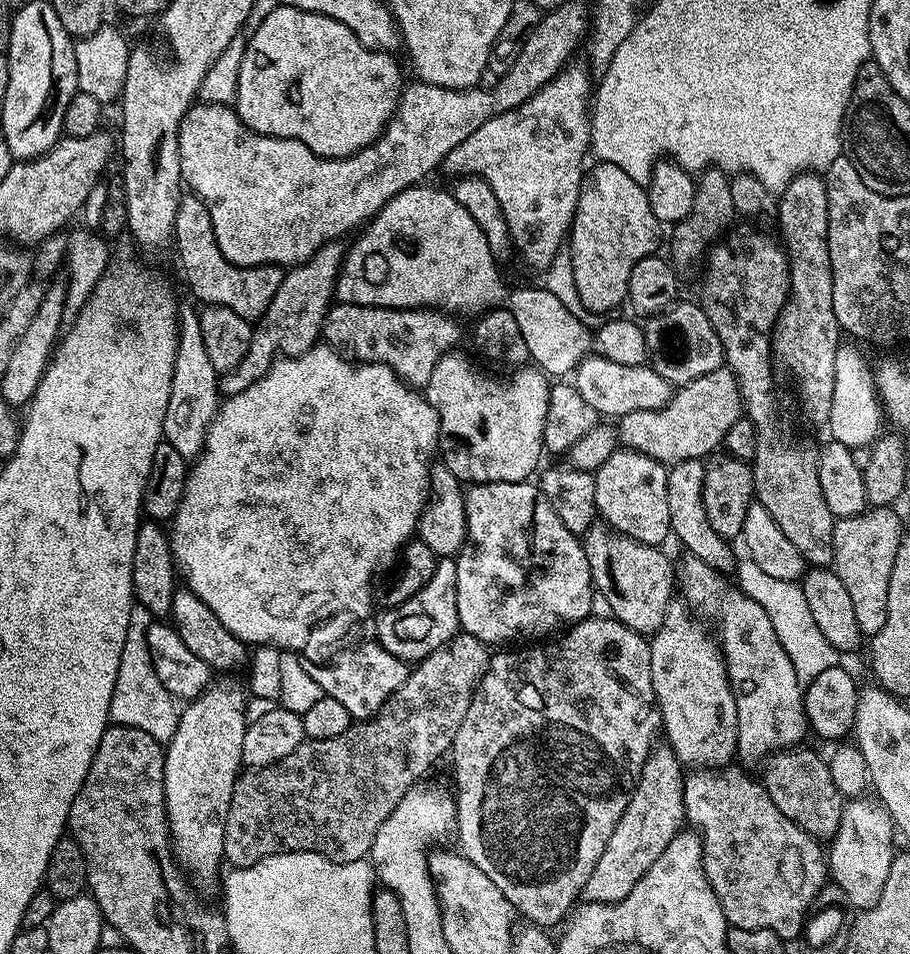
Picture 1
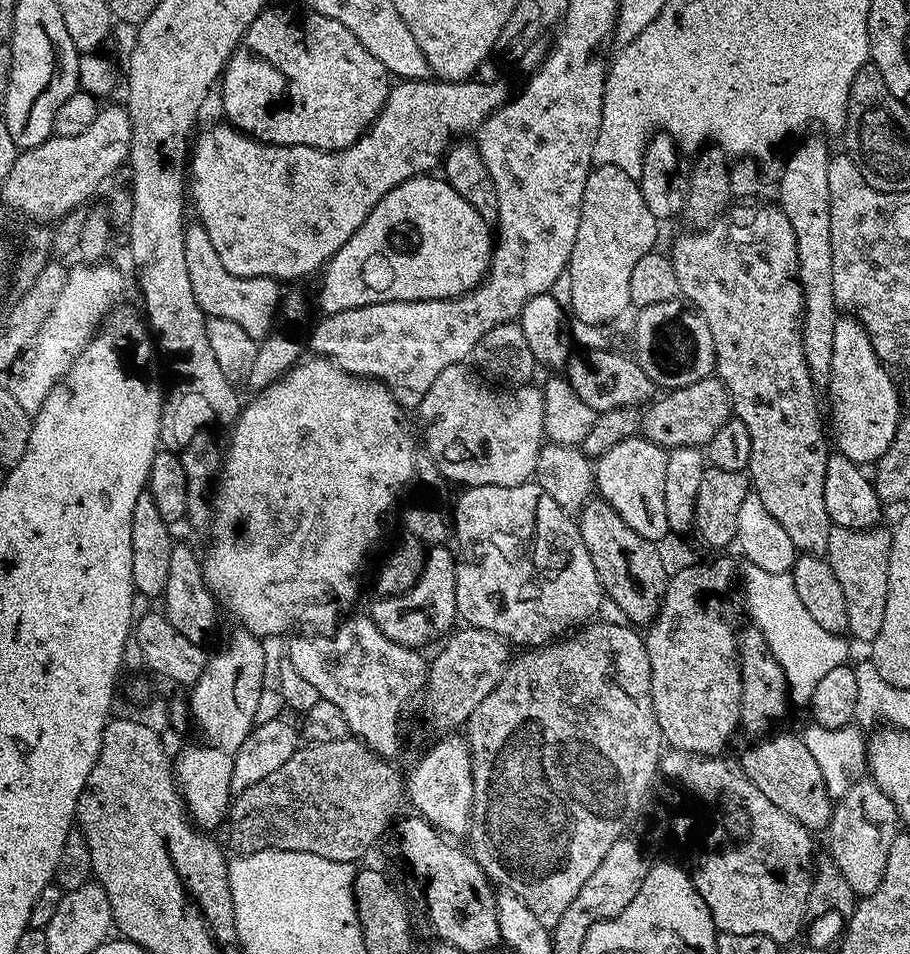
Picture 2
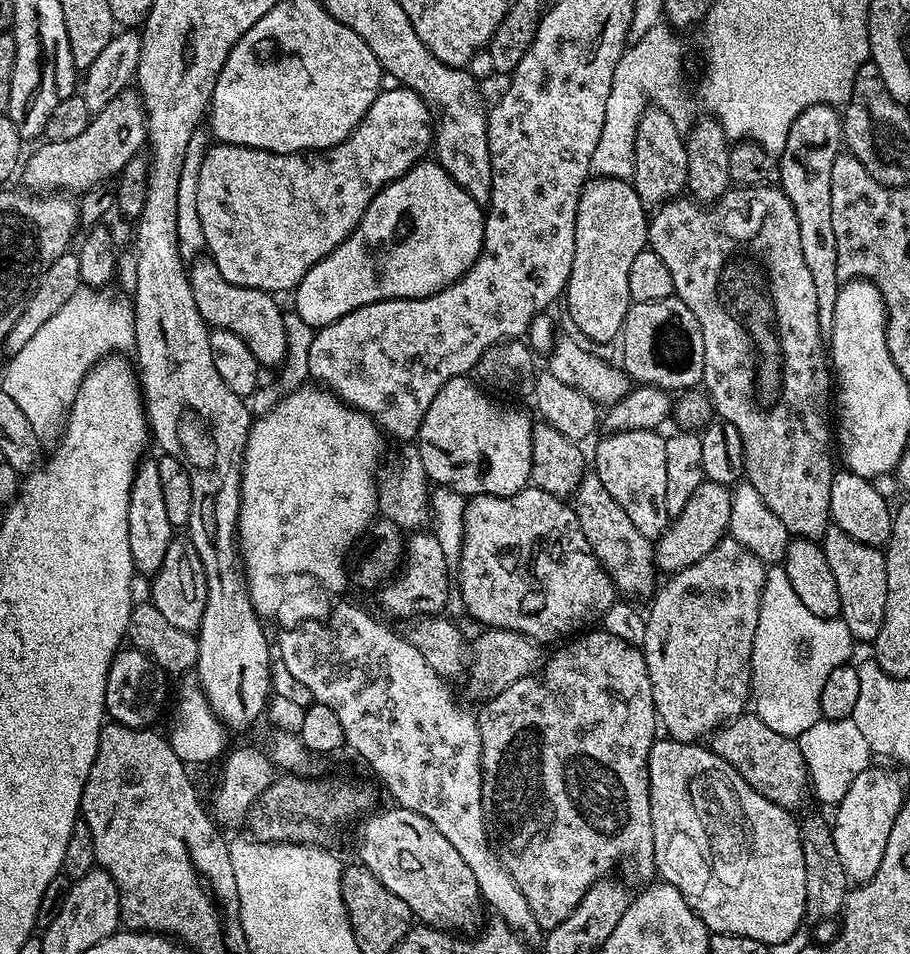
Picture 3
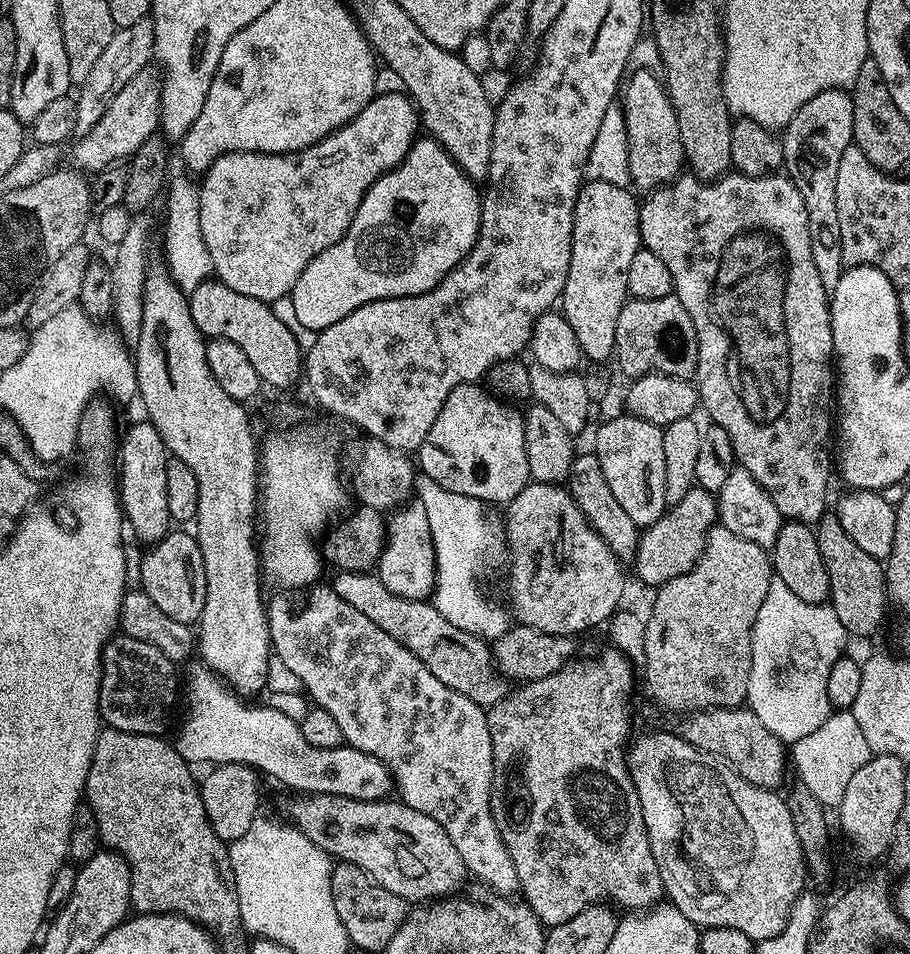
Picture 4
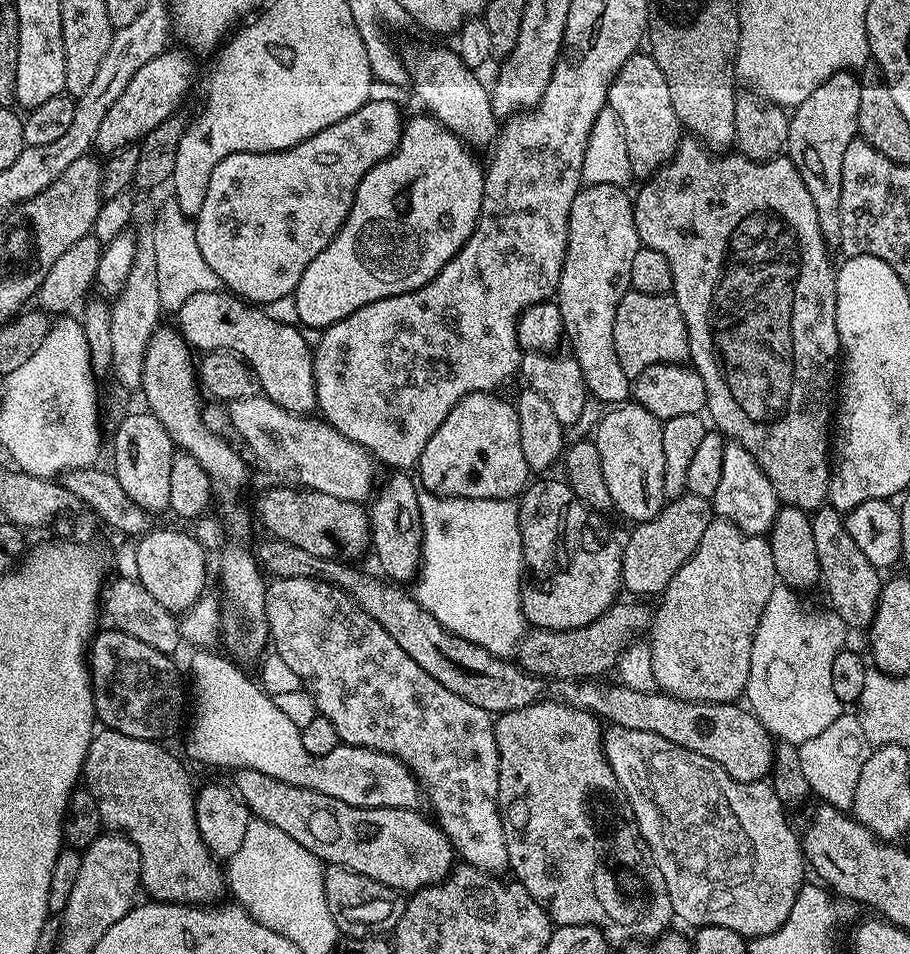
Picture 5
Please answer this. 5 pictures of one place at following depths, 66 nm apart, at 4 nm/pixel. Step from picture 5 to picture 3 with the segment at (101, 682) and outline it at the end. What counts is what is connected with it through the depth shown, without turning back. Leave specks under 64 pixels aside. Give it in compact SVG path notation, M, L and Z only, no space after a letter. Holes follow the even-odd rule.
M124 646L117 651L106 678L106 702L104 711L115 723L131 728L152 728L155 720L164 712L164 703L169 703L170 688L164 669L141 652L139 648Z

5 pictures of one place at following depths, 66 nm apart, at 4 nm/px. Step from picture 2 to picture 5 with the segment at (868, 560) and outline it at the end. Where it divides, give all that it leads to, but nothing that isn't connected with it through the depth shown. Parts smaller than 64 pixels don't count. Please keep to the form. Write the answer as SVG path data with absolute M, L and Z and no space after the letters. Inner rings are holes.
M831 506L816 509L811 513L814 526L814 546L818 549L818 566L822 588L828 591L831 611L842 618L849 629L867 629L878 610L878 598L882 587L882 572L867 561L866 554L858 550L854 538L844 525L844 516Z

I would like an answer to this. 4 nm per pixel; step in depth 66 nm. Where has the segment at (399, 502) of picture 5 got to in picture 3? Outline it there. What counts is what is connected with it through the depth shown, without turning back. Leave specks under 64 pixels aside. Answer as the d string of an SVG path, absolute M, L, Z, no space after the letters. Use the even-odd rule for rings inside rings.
M416 530L406 540L406 563L395 578L379 589L380 604L392 616L434 616L443 613L448 600L448 568L450 562L438 546L438 538L431 531Z

